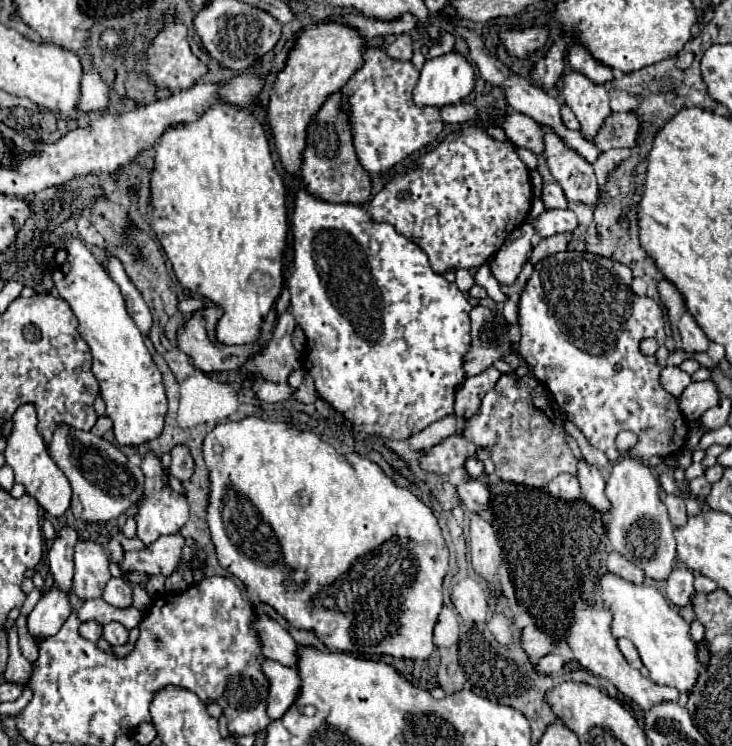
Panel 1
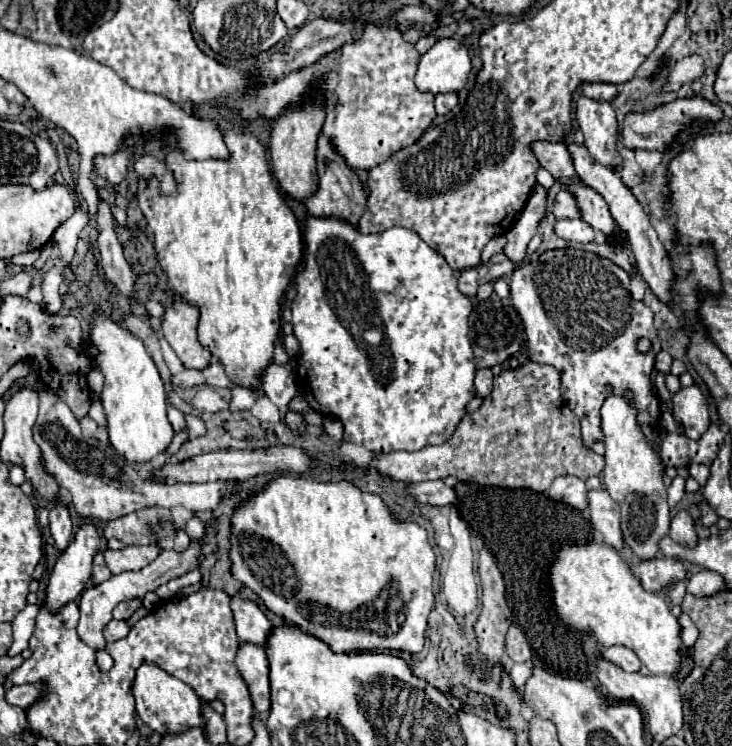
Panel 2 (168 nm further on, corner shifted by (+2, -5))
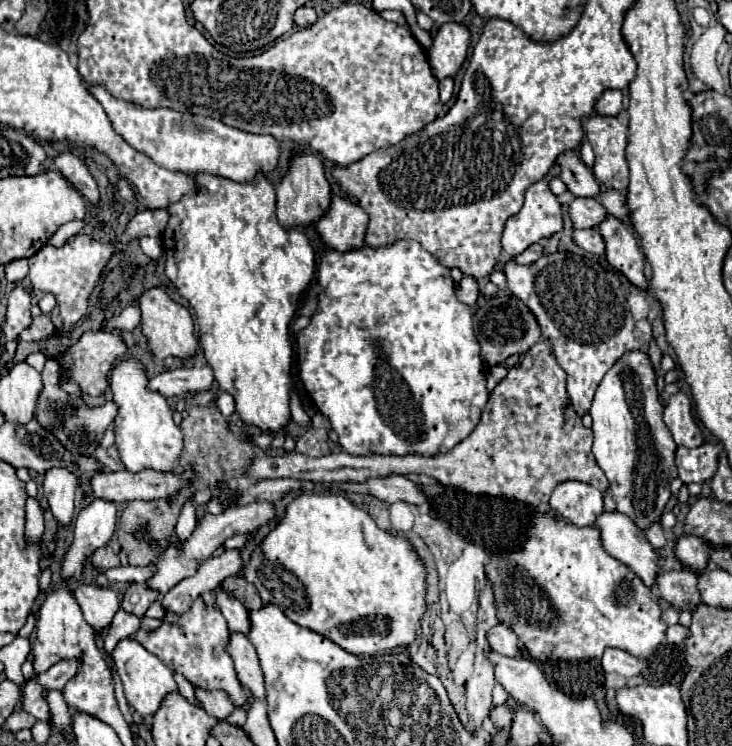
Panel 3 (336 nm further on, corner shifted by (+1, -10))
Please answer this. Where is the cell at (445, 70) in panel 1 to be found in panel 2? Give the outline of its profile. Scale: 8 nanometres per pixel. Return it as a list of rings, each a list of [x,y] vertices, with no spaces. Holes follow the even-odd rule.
[[[446,37],[436,41],[420,59],[416,71],[416,87],[434,95],[454,91],[458,93],[470,73],[468,49],[456,39]]]

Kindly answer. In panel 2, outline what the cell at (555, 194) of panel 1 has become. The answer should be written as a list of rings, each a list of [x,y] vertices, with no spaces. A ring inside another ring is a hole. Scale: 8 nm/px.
[[[562,189],[562,191],[556,195],[552,213],[556,215],[556,219],[580,219],[578,203],[576,203],[574,195],[572,195],[570,191],[566,191],[566,189]]]

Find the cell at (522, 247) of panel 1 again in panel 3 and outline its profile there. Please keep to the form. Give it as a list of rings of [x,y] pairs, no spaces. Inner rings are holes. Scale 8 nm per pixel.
[[[557,164],[551,168],[551,172],[549,172],[543,180],[535,182],[535,184],[527,190],[527,194],[525,194],[525,204],[523,204],[521,212],[515,214],[515,216],[511,216],[511,218],[505,222],[505,230],[503,230],[503,236],[501,236],[501,246],[503,246],[503,252],[505,252],[509,258],[519,256],[523,250],[527,250],[527,246],[531,246],[531,244],[539,242],[541,238],[547,238],[547,236],[551,236],[551,234],[555,234],[555,232],[559,232],[559,230],[563,228],[561,204],[557,202],[557,196],[555,196],[555,194],[549,190],[549,186],[547,186],[547,182],[549,182],[551,176],[559,176],[559,166],[557,166]]]

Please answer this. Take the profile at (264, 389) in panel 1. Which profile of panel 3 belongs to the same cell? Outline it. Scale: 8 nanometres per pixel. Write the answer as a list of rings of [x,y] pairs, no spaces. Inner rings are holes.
[[[221,392],[219,398],[217,398],[217,408],[221,410],[223,416],[233,416],[237,410],[235,410],[235,400],[233,396],[229,396],[229,392]]]

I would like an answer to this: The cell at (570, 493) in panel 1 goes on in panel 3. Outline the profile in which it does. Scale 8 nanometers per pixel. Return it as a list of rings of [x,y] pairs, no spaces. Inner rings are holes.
[[[561,482],[555,486],[553,494],[551,494],[551,508],[563,516],[565,520],[569,520],[575,526],[593,526],[595,518],[603,512],[603,492],[599,492],[597,488],[585,484],[585,482]]]

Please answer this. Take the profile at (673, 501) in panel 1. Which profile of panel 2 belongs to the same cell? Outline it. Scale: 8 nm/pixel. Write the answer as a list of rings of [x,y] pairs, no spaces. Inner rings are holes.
[[[680,511],[670,525],[670,533],[668,533],[676,543],[680,545],[688,545],[694,547],[698,543],[698,535],[696,535],[696,527],[694,527],[694,519],[690,517],[688,511]]]

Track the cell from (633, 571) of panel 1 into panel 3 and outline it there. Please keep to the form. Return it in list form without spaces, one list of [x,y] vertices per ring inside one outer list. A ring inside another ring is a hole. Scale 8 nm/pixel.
[[[687,568],[659,572],[655,578],[655,586],[661,598],[677,608],[685,608],[691,612],[699,604],[697,576]]]

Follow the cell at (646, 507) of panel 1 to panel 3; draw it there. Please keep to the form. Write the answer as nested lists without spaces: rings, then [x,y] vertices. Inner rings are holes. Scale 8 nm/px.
[[[627,352],[601,380],[593,406],[593,454],[599,468],[609,480],[609,490],[617,504],[617,512],[629,516],[639,530],[659,522],[671,496],[669,480],[677,476],[675,448],[667,426],[661,420],[663,406],[657,398],[655,370],[643,352]]]

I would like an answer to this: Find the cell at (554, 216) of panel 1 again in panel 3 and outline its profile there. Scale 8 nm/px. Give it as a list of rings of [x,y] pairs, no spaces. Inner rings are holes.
[[[589,228],[589,230],[573,230],[573,242],[579,248],[583,248],[583,250],[595,254],[595,256],[603,256],[605,254],[603,238],[601,238],[601,234],[595,228]]]

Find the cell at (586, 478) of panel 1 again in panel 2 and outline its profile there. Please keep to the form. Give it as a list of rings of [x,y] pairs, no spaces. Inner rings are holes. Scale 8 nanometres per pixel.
[[[588,491],[590,501],[590,521],[602,533],[604,541],[616,549],[624,547],[622,527],[620,527],[620,505],[604,491]]]

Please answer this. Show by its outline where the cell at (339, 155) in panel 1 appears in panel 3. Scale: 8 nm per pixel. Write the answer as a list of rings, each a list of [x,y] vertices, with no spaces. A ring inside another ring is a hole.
[[[333,194],[329,210],[317,222],[317,232],[329,248],[347,252],[363,246],[367,222],[369,216],[363,208]]]

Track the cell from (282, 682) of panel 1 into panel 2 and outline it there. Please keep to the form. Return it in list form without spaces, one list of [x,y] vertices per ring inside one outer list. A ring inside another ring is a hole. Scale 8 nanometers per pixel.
[[[242,643],[234,663],[250,689],[254,709],[262,715],[268,715],[270,683],[268,683],[268,659],[264,655],[264,647]]]

